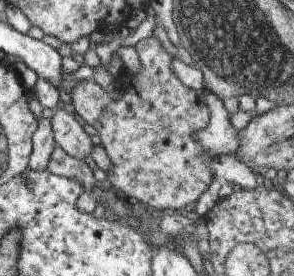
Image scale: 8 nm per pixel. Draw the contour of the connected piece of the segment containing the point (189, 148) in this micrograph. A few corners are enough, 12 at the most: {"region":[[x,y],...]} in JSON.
{"region":[[153,34],[119,100],[93,80],[71,94],[96,128],[107,178],[175,212],[214,179],[192,137],[204,92],[185,87]]}

